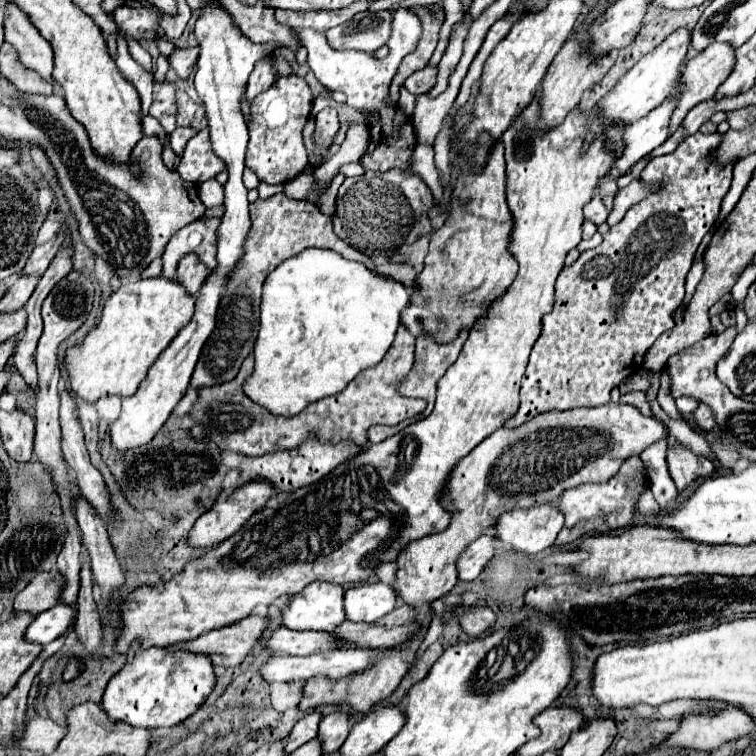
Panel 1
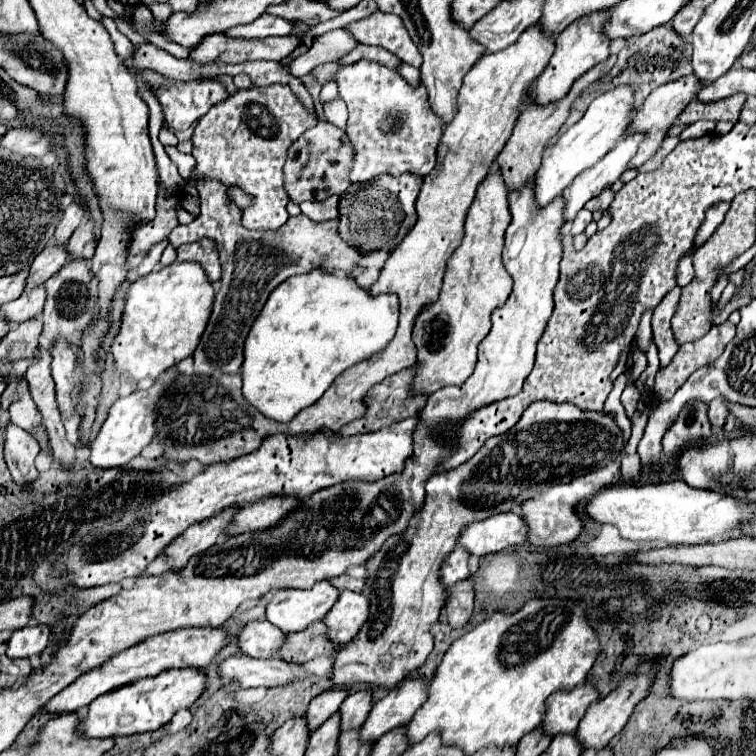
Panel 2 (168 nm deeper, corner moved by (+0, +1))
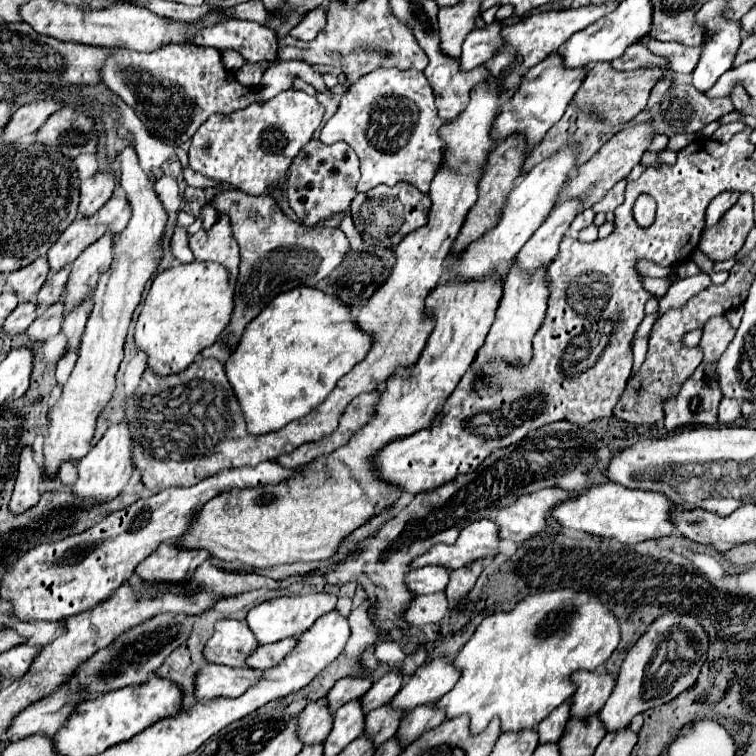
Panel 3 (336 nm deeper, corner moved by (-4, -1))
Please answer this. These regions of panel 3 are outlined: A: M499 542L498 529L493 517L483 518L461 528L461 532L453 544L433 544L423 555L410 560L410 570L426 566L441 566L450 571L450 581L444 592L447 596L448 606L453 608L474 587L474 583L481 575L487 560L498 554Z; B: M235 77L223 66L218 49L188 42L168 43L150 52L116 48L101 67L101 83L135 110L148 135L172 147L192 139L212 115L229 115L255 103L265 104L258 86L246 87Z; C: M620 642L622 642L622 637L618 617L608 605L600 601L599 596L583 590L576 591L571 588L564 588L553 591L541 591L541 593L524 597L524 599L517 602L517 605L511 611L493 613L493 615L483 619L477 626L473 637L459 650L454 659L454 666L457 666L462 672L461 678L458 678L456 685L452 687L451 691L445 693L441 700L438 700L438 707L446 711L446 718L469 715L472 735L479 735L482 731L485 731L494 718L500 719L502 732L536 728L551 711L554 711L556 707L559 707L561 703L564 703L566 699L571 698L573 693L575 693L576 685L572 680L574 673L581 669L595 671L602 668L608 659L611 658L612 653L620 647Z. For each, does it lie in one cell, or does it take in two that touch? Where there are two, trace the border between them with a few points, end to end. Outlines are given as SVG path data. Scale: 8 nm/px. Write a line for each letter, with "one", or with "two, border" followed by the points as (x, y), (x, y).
A: two, border (487, 559), (483, 557), (476, 558), (450, 572)
B: one
C: one

